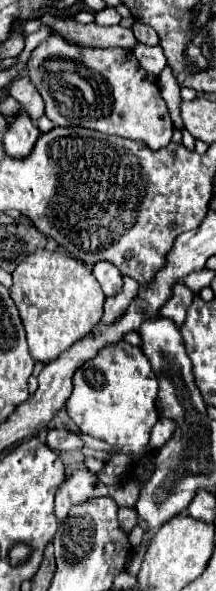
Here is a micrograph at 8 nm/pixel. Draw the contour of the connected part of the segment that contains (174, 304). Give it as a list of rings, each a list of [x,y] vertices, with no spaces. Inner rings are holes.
[[[183,282],[175,284],[175,286],[173,286],[173,298],[169,300],[169,304],[165,304],[165,306],[161,308],[161,316],[173,320],[173,322],[177,324],[177,328],[179,328],[179,326],[185,322],[185,312],[187,312],[187,308],[191,306],[193,296],[195,296],[195,294],[193,294]]]

